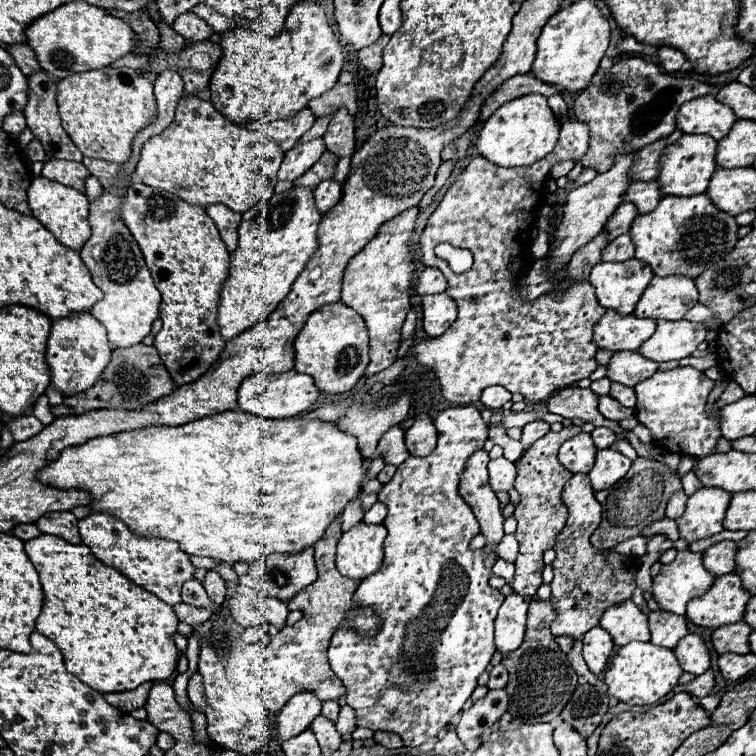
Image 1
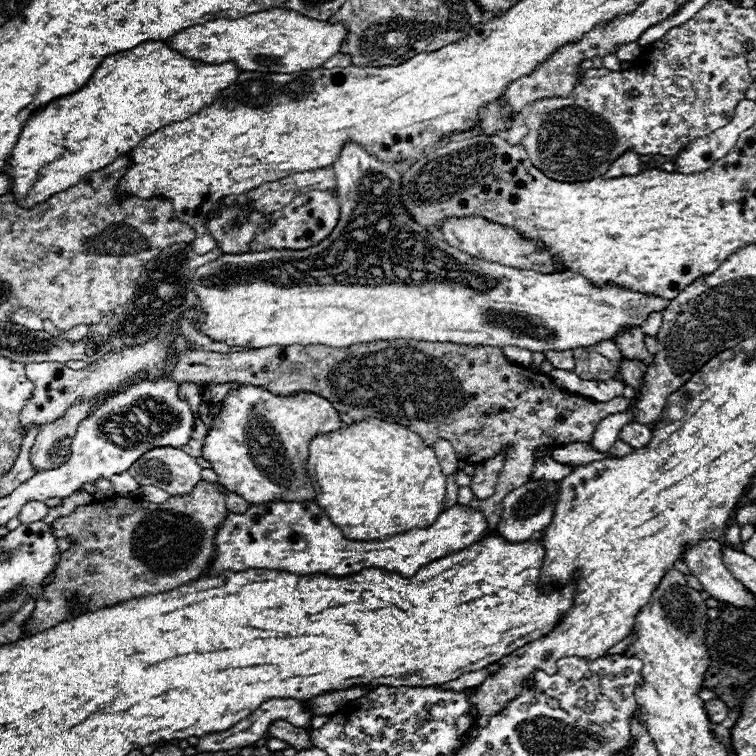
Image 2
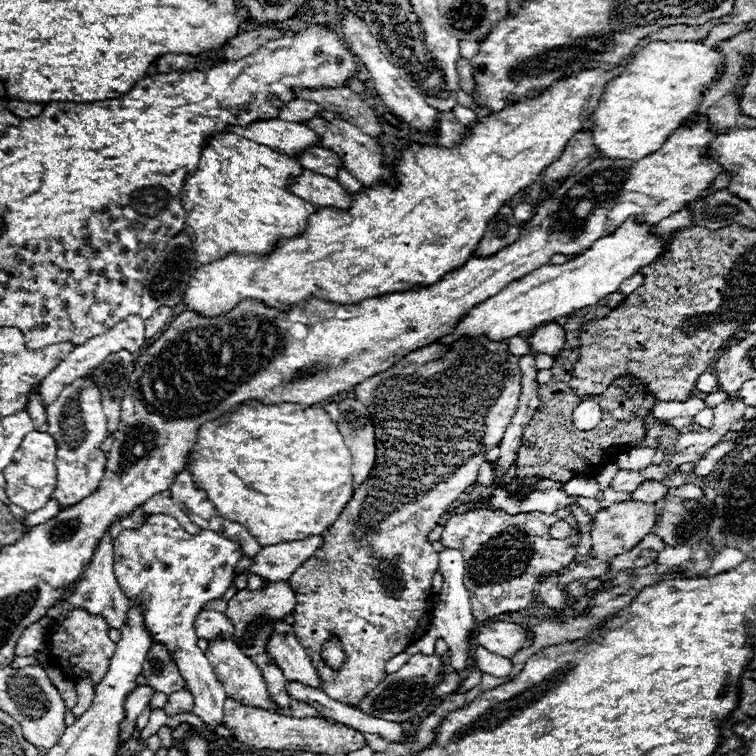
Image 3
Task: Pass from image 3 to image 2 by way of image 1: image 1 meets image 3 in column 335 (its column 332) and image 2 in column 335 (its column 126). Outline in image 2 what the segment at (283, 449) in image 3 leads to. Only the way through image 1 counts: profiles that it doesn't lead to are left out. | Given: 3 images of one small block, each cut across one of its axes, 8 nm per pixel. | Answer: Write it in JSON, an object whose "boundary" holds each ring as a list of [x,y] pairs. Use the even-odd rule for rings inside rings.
{"boundary":[[[372,418],[336,432],[318,434],[310,440],[306,470],[316,490],[314,502],[328,514],[330,522],[336,524],[348,540],[384,540],[412,528],[426,528],[434,524],[444,508],[446,476],[440,470],[434,450],[426,446],[420,436],[400,424],[388,424]]]}

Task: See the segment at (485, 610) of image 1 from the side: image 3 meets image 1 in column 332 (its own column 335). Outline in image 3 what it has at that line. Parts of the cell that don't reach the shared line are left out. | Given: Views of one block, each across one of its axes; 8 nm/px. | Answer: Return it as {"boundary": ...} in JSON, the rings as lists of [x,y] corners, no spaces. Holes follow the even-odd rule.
{"boundary":[[[330,636],[324,646],[322,646],[322,660],[332,668],[332,670],[340,670],[340,666],[346,662],[346,652],[340,644],[340,640],[336,636]]]}

